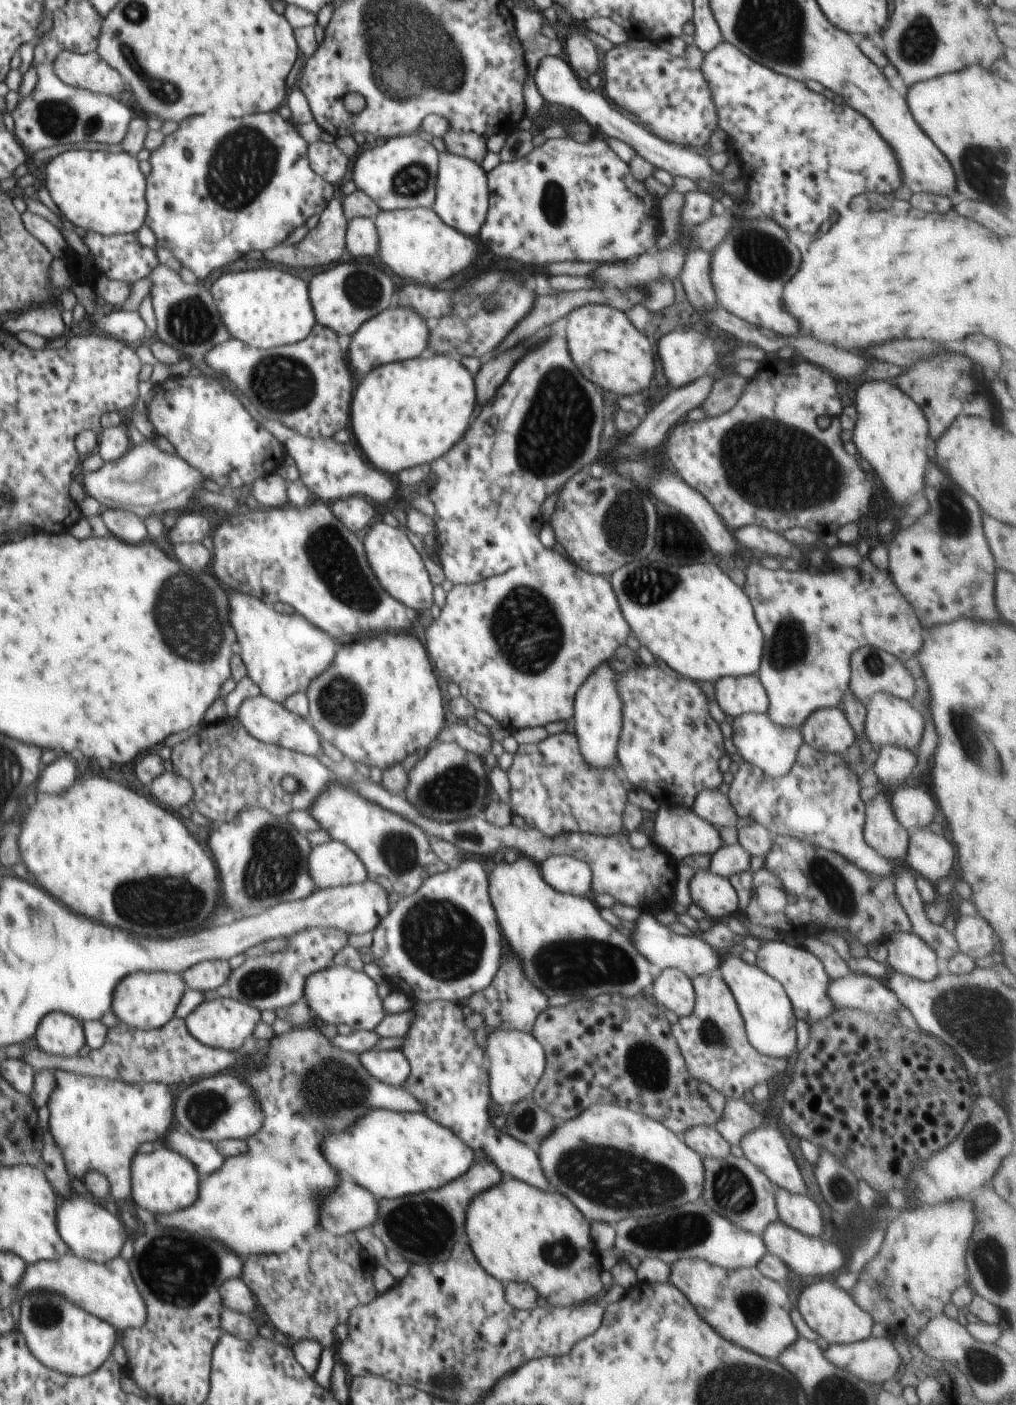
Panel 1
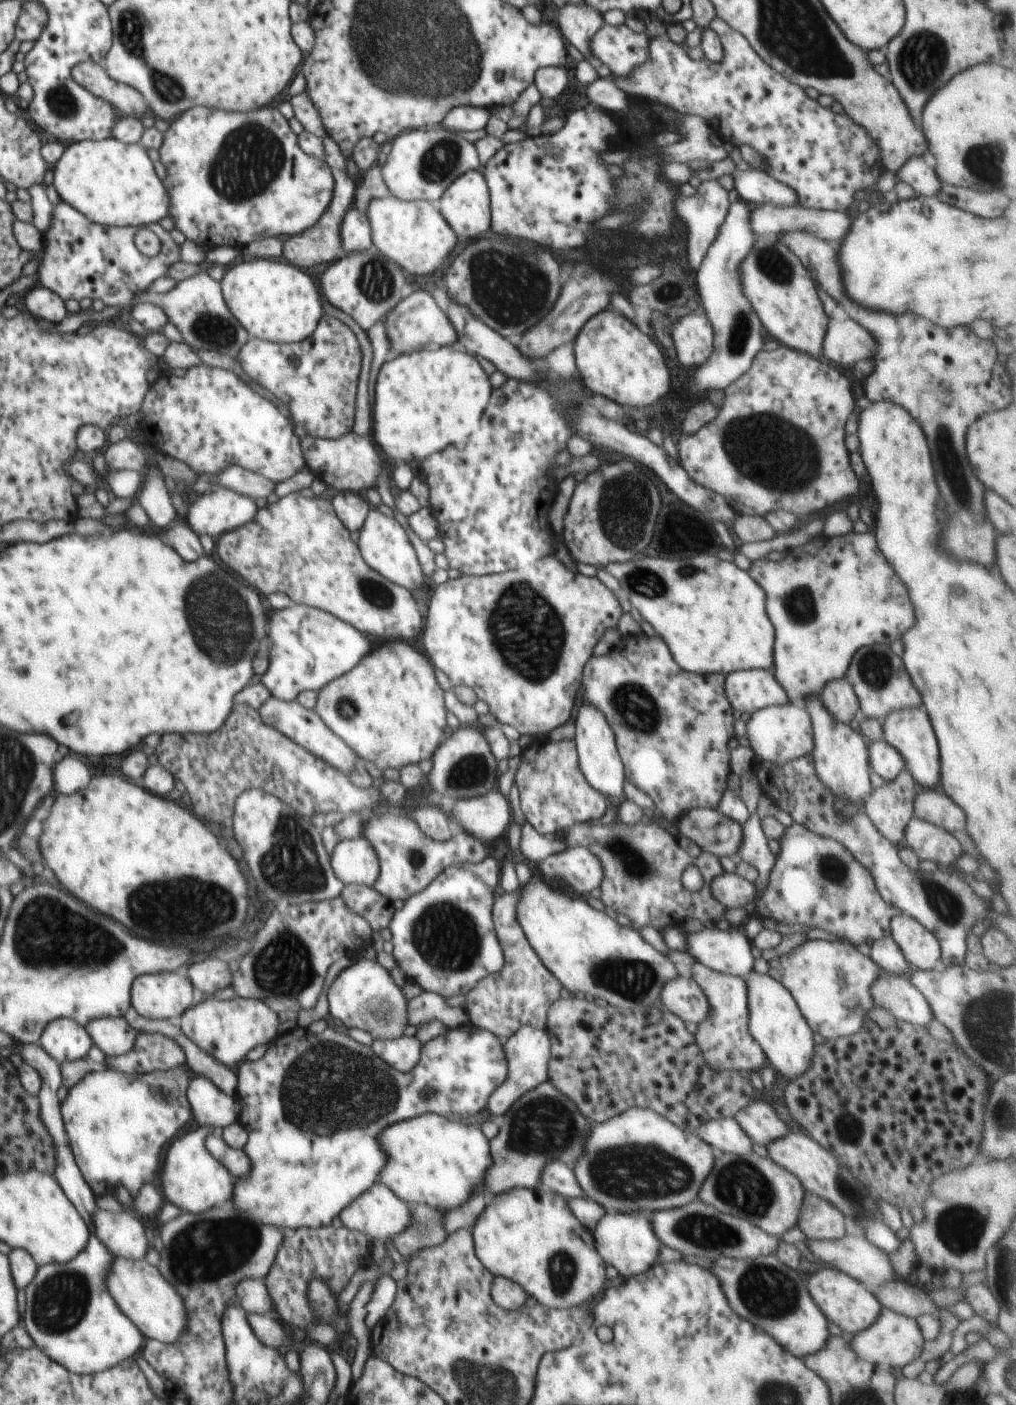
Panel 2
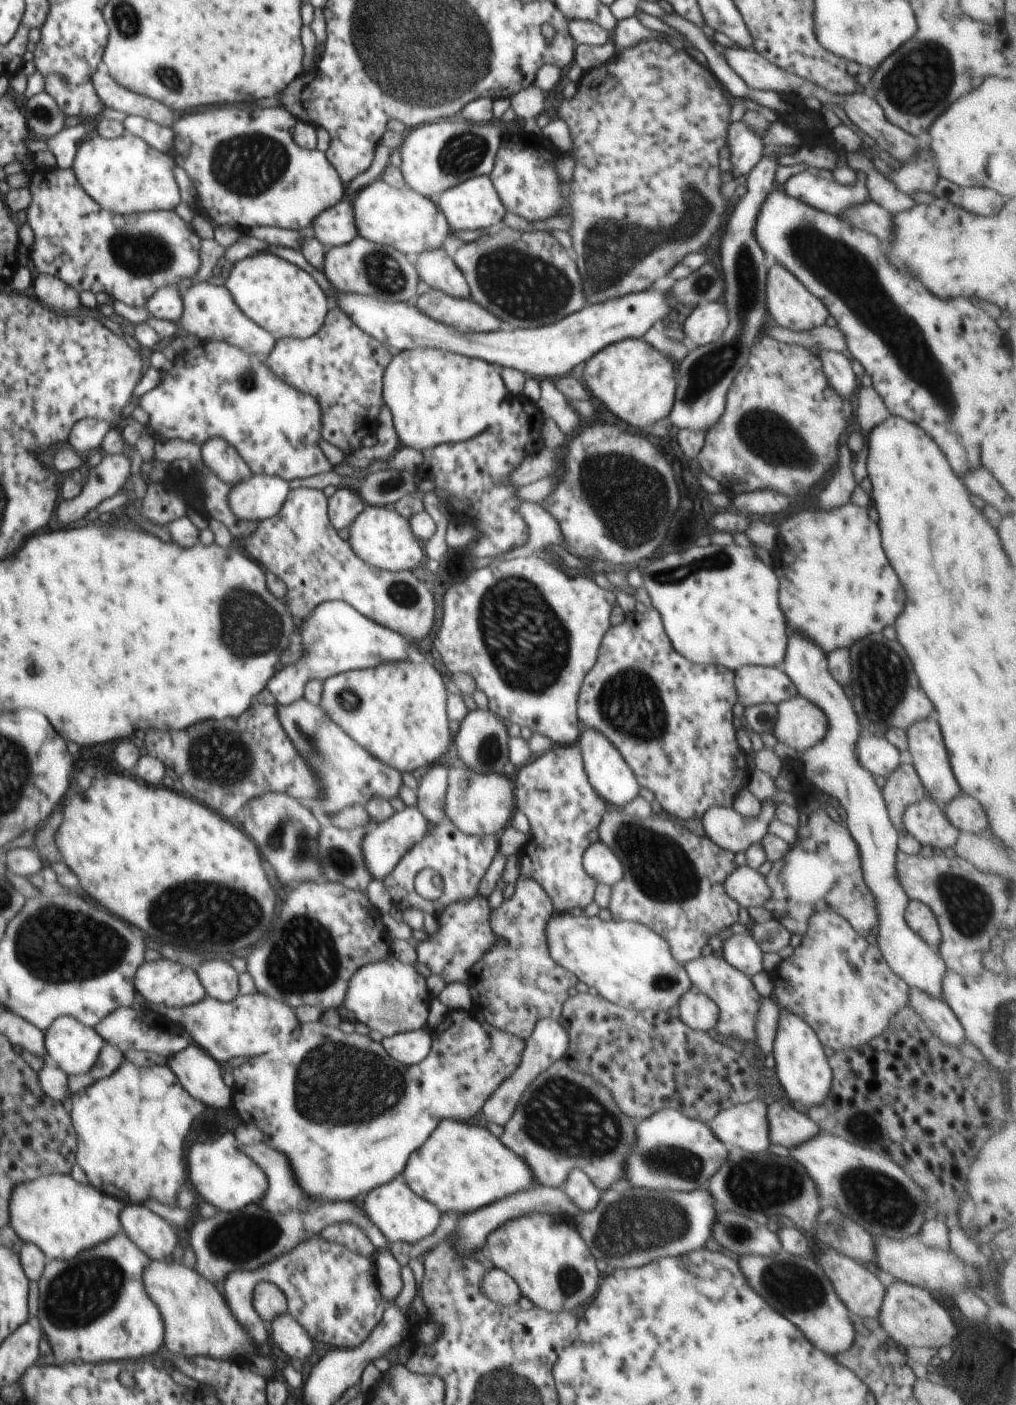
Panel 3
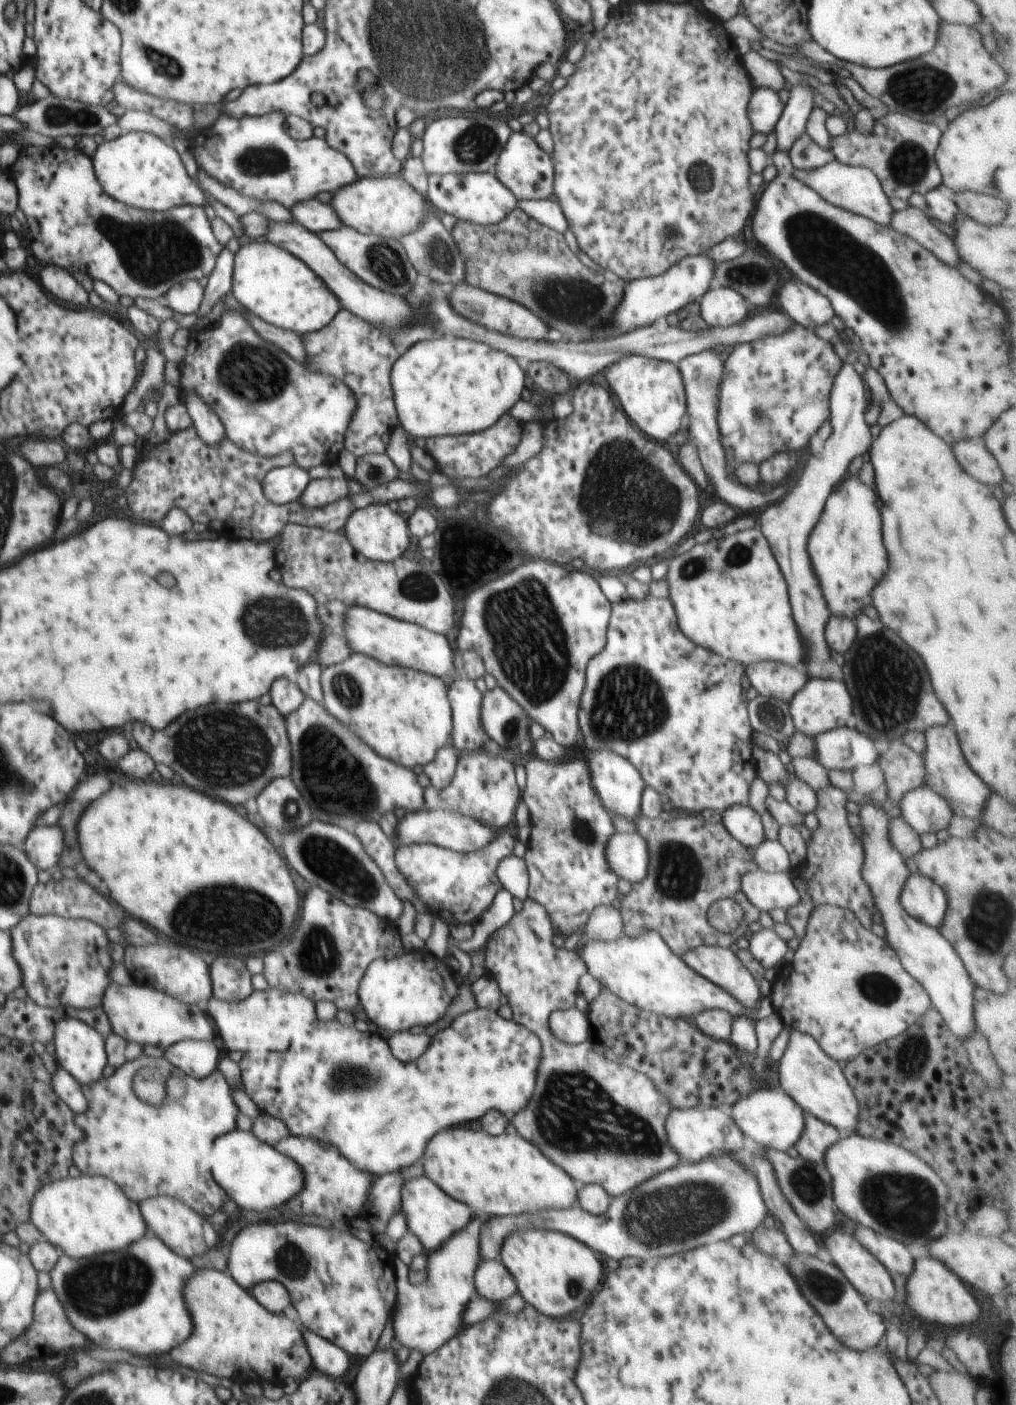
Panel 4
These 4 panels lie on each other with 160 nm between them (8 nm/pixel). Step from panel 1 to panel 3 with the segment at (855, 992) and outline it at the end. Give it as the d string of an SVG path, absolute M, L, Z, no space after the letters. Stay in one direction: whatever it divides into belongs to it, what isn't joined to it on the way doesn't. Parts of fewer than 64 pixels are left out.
M916 987L909 988L909 998L907 1004L912 1004L912 1008L920 1016L920 1020L944 1044L959 1048L962 1042L967 1040L963 1026L944 1000L935 999L932 995L922 992Z

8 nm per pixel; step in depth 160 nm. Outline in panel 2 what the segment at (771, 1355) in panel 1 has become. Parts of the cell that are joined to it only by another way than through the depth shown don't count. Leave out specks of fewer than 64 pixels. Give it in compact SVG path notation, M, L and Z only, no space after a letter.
M775 1255L757 1257L756 1259L734 1259L727 1257L718 1257L712 1259L712 1274L722 1282L722 1290L724 1296L728 1298L728 1304L732 1310L736 1310L736 1314L744 1320L750 1320L754 1324L754 1328L760 1328L762 1332L766 1332L768 1336L772 1336L786 1352L794 1354L794 1356L806 1356L806 1354L814 1354L820 1348L826 1348L826 1342L830 1338L828 1329L828 1318L826 1314L818 1308L818 1302L814 1304L814 1300L810 1298L808 1292L808 1279L802 1278L803 1273L796 1268L792 1270L782 1264L780 1258Z

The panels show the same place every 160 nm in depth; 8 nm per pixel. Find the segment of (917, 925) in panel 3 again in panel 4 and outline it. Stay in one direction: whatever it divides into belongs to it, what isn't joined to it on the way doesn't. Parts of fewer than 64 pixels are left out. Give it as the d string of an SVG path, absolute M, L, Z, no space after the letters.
M910 875L901 894L906 912L932 928L940 928L948 906L943 888L931 878Z

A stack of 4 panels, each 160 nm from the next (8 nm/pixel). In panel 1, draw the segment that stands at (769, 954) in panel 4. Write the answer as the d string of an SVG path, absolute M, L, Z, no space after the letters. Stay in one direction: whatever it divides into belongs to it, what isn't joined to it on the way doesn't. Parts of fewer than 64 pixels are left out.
M651 913L640 915L635 922L634 929L628 931L626 936L631 945L641 956L650 963L653 976L657 977L664 969L674 967L681 970L693 979L695 976L714 975L718 973L719 964L723 956L718 955L712 945L699 936L693 936L690 932L680 935L662 925Z

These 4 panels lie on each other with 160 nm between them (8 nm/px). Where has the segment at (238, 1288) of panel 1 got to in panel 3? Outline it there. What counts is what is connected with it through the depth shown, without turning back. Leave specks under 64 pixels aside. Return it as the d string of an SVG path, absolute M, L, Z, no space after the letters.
M270 1281L255 1284L252 1304L264 1322L274 1320L288 1310L286 1295Z

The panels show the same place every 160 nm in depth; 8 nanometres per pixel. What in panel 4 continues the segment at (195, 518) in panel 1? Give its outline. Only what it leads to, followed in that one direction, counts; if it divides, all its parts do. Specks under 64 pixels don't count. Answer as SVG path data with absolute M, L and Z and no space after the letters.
M296 463L270 469L261 482L264 496L274 504L285 505L296 501L311 481L308 470Z

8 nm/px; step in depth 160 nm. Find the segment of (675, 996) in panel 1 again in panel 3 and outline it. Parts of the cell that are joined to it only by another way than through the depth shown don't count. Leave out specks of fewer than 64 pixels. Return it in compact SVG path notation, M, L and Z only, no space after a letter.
M694 986L690 987L677 1002L679 1019L691 1029L708 1032L715 1028L719 1017L718 1005Z

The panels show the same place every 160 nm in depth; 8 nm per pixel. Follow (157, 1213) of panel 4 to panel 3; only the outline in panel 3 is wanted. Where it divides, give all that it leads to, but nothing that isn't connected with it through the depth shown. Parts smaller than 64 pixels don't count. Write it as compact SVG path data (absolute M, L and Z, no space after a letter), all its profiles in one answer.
M126 1204L119 1212L121 1230L155 1261L168 1260L176 1244L172 1225L140 1204Z

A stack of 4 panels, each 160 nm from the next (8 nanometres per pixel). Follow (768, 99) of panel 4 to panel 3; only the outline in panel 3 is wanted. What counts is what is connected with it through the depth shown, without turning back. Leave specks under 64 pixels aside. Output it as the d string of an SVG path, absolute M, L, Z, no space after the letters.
M740 121L727 128L725 144L730 150L729 161L733 167L730 177L736 179L752 172L761 159L764 146L762 139L753 134L752 130L748 130Z

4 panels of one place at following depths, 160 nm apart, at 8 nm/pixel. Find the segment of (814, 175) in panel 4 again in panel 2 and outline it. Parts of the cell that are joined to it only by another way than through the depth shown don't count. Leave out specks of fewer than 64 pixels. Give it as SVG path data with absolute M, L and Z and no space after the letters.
M750 168L750 171L734 171L734 190L748 204L770 205L778 208L798 205L798 194L790 186L778 182L768 172Z

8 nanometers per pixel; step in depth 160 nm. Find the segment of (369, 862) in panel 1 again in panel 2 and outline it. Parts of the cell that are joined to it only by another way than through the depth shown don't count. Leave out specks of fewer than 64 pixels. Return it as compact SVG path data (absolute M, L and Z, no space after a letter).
M403 809L394 813L376 816L372 812L363 811L362 836L372 844L378 862L380 862L380 876L373 888L388 901L405 902L414 894L422 892L432 880L435 880L446 868L461 864L478 864L488 855L486 843L473 838L462 830L455 831L450 840L437 842L420 830L418 824L406 814Z

